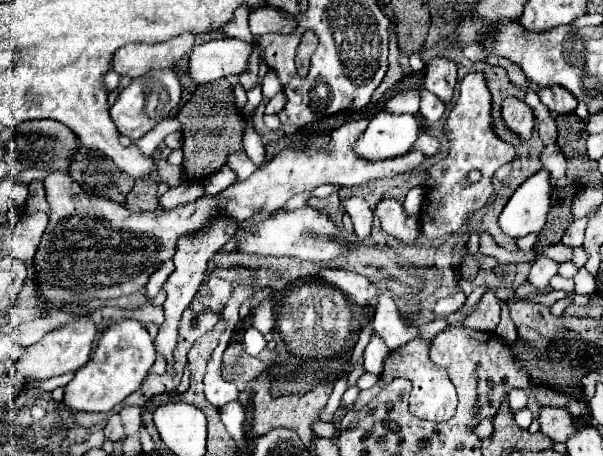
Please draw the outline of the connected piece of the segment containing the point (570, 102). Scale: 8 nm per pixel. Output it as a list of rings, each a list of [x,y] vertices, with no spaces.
[[[548,86],[538,92],[542,104],[552,112],[552,114],[574,114],[578,100],[564,90],[562,86]]]

